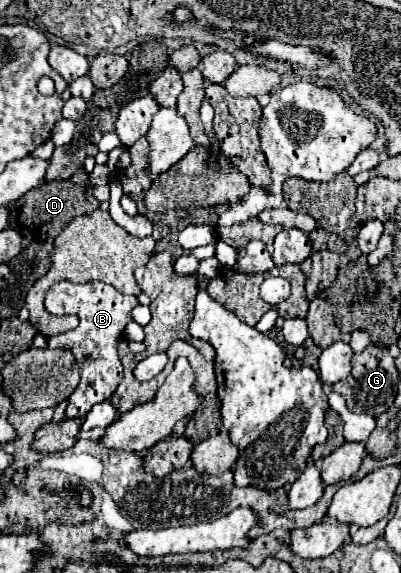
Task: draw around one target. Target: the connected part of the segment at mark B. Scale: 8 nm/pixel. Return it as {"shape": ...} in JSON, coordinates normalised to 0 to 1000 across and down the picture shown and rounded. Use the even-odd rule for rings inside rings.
{"shape":[[[147,490],[117,508],[112,539],[122,546],[147,550],[187,546],[197,553],[197,567],[182,578],[122,588],[122,595],[117,595],[122,609],[177,609],[177,616],[197,637],[202,665],[172,693],[172,703],[162,714],[167,731],[212,728],[217,717],[237,703],[267,700],[282,689],[282,682],[292,679],[292,672],[302,668],[307,640],[292,623],[292,595],[302,592],[312,567],[327,560],[327,543],[342,532],[347,532],[342,522],[297,511],[292,504],[282,504],[282,497],[267,497],[267,494],[187,497],[172,490]],[[212,620],[227,620],[232,627],[217,630],[217,627],[207,627]]]}

